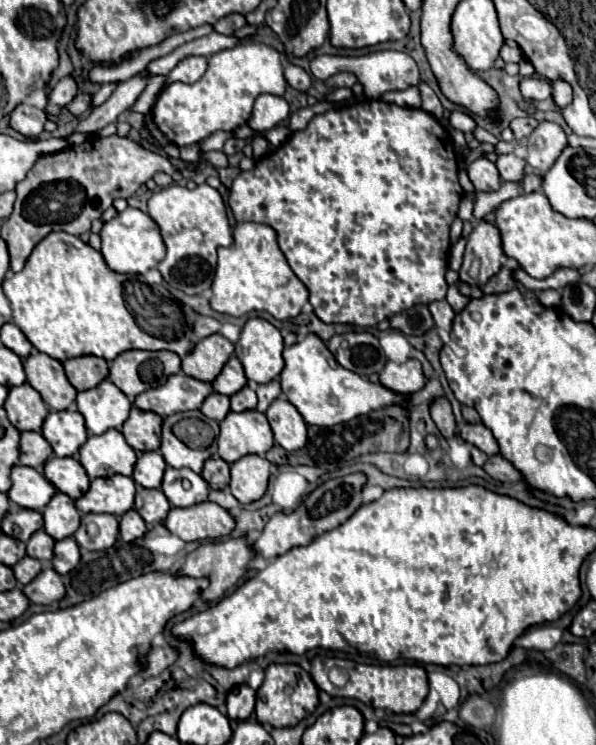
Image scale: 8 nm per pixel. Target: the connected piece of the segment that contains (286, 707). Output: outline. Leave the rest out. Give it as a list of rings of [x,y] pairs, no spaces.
[[[271,663],[265,669],[265,681],[257,689],[255,715],[259,723],[269,723],[271,727],[291,727],[315,711],[319,703],[319,689],[311,675],[293,663]]]

